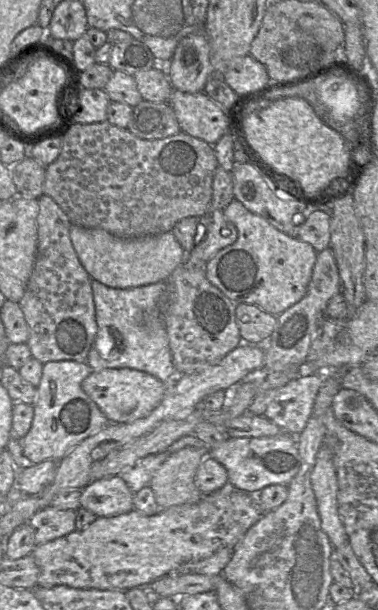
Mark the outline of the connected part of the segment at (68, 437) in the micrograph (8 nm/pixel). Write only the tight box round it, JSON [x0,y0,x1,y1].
[21,360,111,464]

